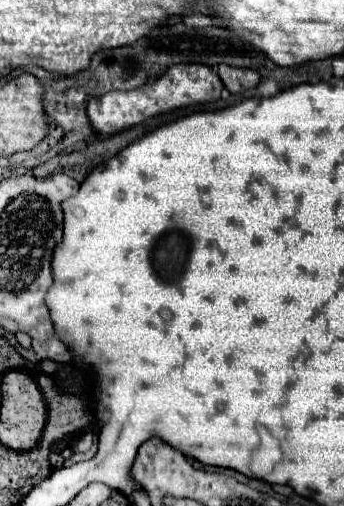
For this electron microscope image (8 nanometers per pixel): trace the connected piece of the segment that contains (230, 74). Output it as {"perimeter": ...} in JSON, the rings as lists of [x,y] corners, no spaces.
{"perimeter":[[[220,64],[220,78],[232,94],[242,94],[244,90],[258,86],[258,82],[260,82],[260,74],[256,70],[234,68],[228,64]]]}

